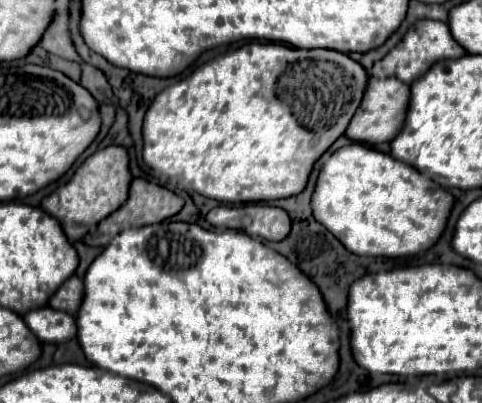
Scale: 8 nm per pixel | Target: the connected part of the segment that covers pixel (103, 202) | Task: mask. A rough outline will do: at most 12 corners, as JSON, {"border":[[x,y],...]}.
{"border":[[100,149],[42,201],[72,243],[126,203],[126,149]]}

